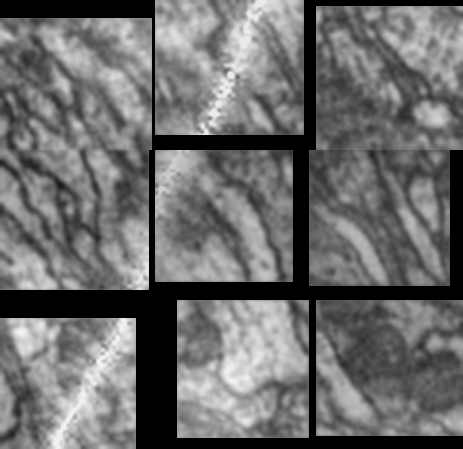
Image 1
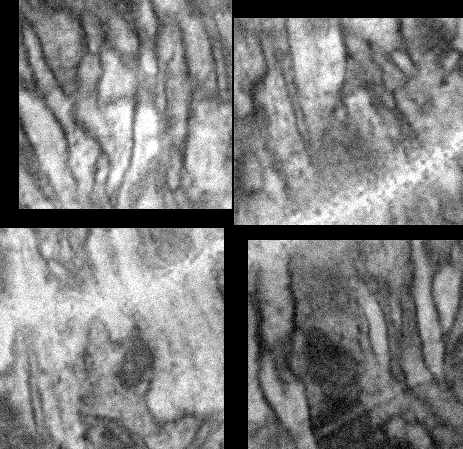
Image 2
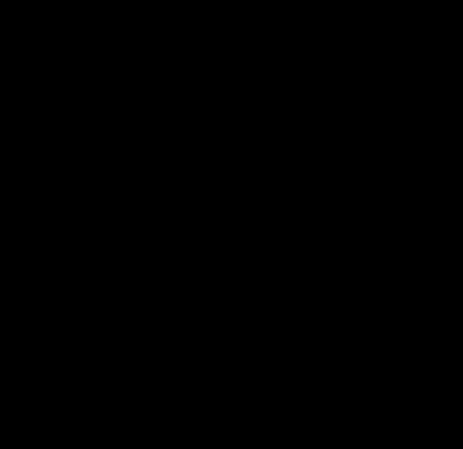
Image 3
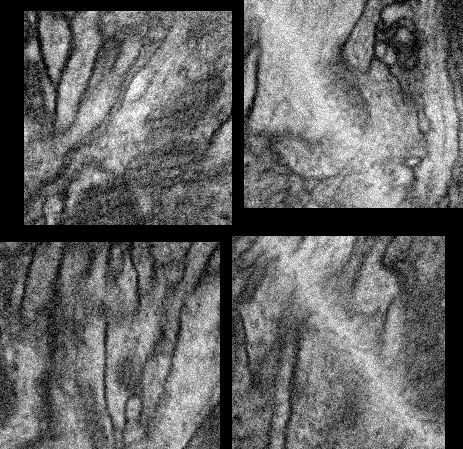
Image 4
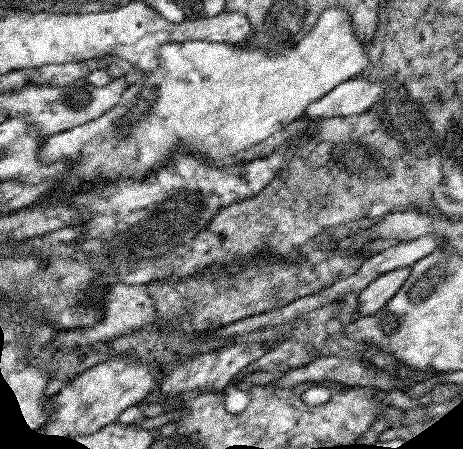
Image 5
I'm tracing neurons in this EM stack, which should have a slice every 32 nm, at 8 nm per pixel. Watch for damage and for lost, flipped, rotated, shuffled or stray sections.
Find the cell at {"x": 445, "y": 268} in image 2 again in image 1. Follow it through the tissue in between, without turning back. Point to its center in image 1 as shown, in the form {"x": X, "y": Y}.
{"x": 422, "y": 191}

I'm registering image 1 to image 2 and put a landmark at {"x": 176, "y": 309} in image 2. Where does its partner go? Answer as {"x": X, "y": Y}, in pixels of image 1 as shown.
{"x": 195, "y": 271}

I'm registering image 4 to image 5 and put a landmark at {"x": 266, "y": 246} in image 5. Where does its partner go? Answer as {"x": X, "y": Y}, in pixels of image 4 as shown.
{"x": 352, "y": 422}

